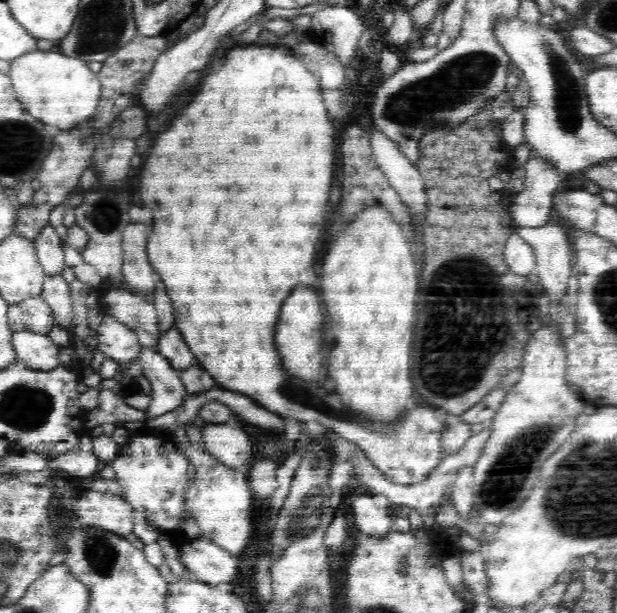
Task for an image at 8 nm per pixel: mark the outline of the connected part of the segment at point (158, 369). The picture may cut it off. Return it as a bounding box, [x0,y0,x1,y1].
[136,347,190,419]

